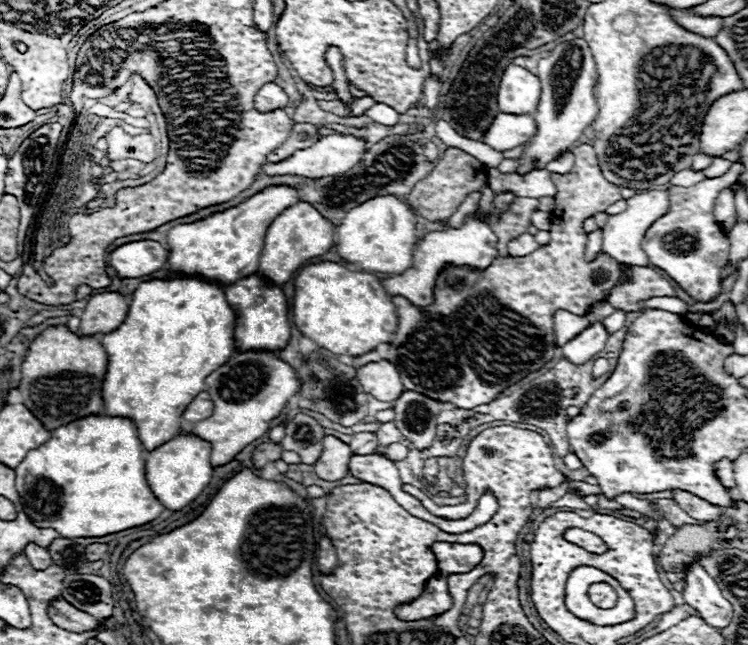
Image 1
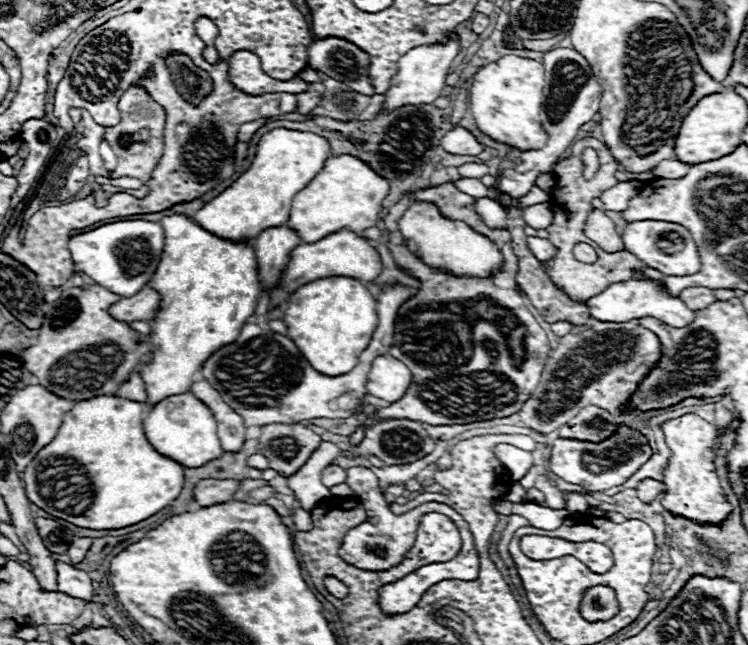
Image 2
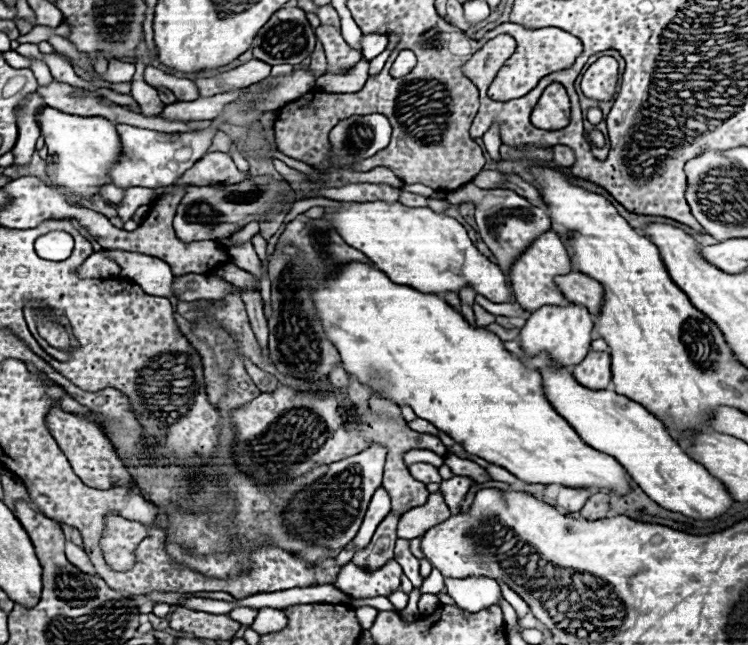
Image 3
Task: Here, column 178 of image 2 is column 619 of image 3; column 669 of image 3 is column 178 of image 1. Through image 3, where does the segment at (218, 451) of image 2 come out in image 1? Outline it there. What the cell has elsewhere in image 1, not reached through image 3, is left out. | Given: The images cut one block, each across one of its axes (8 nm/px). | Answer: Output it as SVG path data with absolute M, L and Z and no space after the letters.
M182 430L178 436L146 454L146 480L150 484L150 490L156 494L156 498L160 498L160 502L164 502L168 510L184 508L206 488L214 472L210 464L210 452L210 442Z

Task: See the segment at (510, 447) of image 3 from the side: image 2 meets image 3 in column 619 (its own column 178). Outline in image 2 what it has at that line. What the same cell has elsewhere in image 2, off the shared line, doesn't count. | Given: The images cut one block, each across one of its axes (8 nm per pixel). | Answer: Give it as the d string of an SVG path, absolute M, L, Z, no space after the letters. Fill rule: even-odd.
M96 396L90 400L76 402L76 406L70 412L66 412L66 418L56 438L48 446L44 446L38 452L36 460L26 468L24 486L28 498L54 517L68 520L80 528L90 528L90 530L126 528L166 508L180 494L184 486L186 468L152 448L152 444L144 436L142 418L144 418L142 402L134 402L118 396ZM50 456L76 458L76 462L80 462L88 472L88 478L92 478L94 502L80 516L72 516L54 509L40 496L36 486L28 482L28 472L38 472L36 466L40 466L40 460Z

